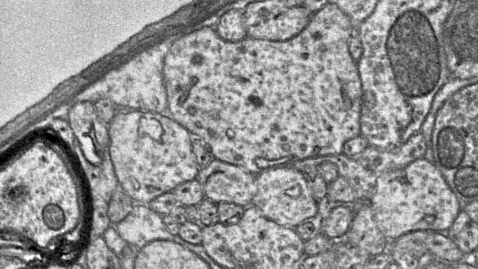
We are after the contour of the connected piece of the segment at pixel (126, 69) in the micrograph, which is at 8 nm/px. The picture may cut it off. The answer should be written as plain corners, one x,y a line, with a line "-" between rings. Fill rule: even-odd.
187,29
156,46
143,51
124,66
109,73
103,80
78,95
76,97
78,103
109,99
115,105
125,109
168,114
168,96
163,75
164,59
172,44
178,38
189,32
191,32
191,29

